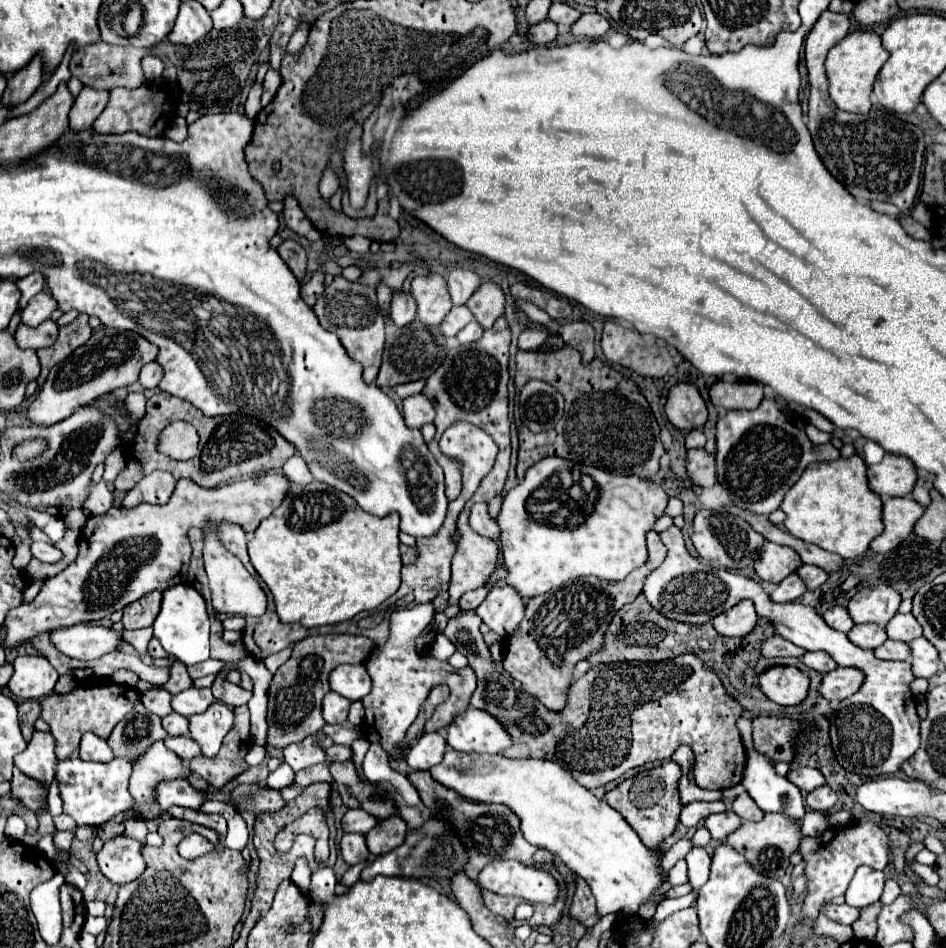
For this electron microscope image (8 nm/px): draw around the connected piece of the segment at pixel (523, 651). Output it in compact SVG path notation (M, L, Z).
M648 532L648 552L648 564L644 568L638 568L636 572L630 572L630 576L622 582L608 582L598 580L596 576L584 576L526 602L524 620L520 622L516 636L508 636L504 640L504 670L512 678L522 682L522 690L526 694L538 698L548 710L558 712L564 708L574 664L600 648L602 636L616 610L620 610L624 604L632 602L640 594L646 574L658 568L664 560L666 546L662 544L658 532Z

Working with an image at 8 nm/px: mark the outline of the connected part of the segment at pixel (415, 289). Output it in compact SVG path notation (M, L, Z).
M436 272L416 276L412 280L412 296L418 304L418 318L430 326L438 326L454 306L444 276Z

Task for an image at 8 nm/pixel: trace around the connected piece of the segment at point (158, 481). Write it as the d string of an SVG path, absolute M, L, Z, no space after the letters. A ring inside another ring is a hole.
M152 472L148 476L144 476L124 498L122 508L134 508L140 502L148 502L148 504L166 504L168 498L174 492L174 476L170 472Z

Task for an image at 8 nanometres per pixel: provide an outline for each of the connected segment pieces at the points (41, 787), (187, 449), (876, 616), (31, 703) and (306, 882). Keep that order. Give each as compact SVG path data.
M14 768L12 796L16 800L20 800L26 808L38 812L42 806L46 806L48 786L46 784L40 784L38 780L32 780L30 776L24 776L18 768Z
M173 422L160 436L160 450L176 460L188 460L199 453L199 435L188 422Z
M890 586L864 588L848 602L848 614L856 624L874 622L878 626L886 626L888 620L898 612L898 608L900 594Z
M26 700L26 702L22 702L18 706L20 728L26 742L30 741L30 736L34 732L34 724L32 722L34 722L34 718L40 716L40 712L42 712L42 706L38 710L38 700Z
M298 858L296 860L296 866L292 870L292 882L302 890L302 892L308 892L308 886L310 886L310 866L308 866L308 860L306 858Z

